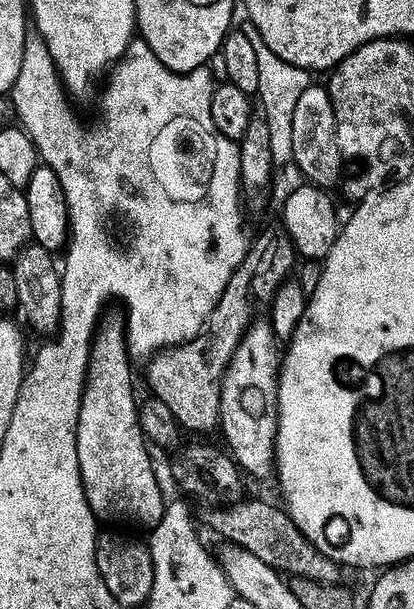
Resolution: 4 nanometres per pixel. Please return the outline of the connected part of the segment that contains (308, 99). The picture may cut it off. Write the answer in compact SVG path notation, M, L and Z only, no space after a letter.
M313 83L298 103L294 114L294 149L293 162L300 168L303 180L315 183L325 191L332 191L341 184L346 173L344 156L340 154L338 139L336 138L336 112L332 102L331 92L324 89L320 83Z

